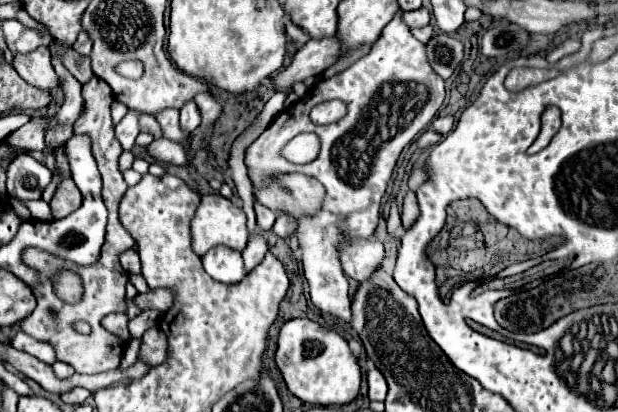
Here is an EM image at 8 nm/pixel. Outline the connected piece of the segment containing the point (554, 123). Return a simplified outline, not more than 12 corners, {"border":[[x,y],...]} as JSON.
{"border":[[555,106],[541,116],[541,134],[527,154],[537,154],[561,128],[561,112]]}

